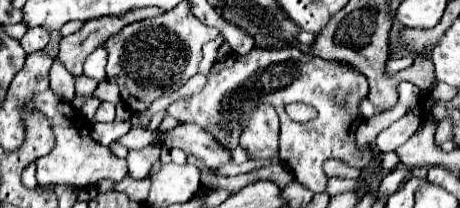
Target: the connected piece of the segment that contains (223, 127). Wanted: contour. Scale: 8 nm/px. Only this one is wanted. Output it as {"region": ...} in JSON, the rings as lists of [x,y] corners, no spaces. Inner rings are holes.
{"region":[[[299,48],[251,50],[247,56],[233,54],[223,64],[217,64],[209,76],[207,86],[191,98],[173,102],[167,108],[167,114],[175,114],[181,124],[199,124],[205,132],[217,138],[225,150],[231,152],[237,148],[243,124],[247,124],[251,118],[253,106],[257,102],[269,100],[281,120],[281,162],[289,166],[295,178],[311,192],[325,192],[329,182],[327,174],[323,172],[325,160],[335,158],[347,166],[357,168],[363,168],[371,162],[371,150],[363,150],[359,154],[355,148],[355,130],[363,122],[357,104],[367,96],[367,92],[367,78],[355,72],[351,66],[327,66],[327,60],[303,54]],[[291,102],[305,102],[313,106],[319,116],[305,124],[291,122],[285,116],[285,106]]]}

